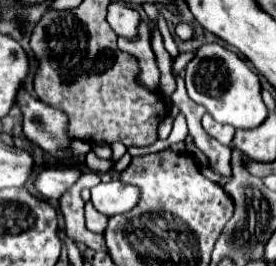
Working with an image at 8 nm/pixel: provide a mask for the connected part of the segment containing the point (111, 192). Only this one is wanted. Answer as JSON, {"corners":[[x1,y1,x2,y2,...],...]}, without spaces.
{"corners":[[118,179,108,183,100,183,92,187,92,205,96,211,104,213,106,217,128,213,138,203,138,189,132,185,124,185]]}

